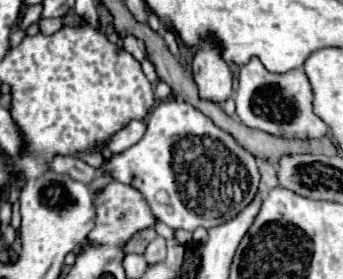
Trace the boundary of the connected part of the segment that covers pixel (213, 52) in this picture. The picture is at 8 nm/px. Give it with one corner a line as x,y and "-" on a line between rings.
207,37
199,43
195,59
193,59
193,77
199,85
199,93
203,99
223,103
231,97
231,69
221,57
221,47
215,39

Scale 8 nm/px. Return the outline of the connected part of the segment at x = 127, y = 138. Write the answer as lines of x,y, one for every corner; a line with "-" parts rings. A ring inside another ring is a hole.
131,121
131,125
127,125
125,129
121,129
119,133
115,133
115,137
109,143
109,151
113,155
123,153
125,149
129,149
131,145
135,145
147,131
147,125
141,121

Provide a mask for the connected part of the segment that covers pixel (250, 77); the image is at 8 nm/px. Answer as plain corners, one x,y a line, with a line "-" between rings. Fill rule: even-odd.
251,59
241,67
239,89
235,95
237,117
253,129
263,129
265,133
275,133
279,137
307,139
327,135
327,125
311,109
311,85
301,69
291,73
275,75
269,73
259,59

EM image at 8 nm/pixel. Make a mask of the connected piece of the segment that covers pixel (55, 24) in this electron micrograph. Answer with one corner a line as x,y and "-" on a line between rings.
57,17
57,19
39,19
37,25
39,25
41,33
51,35
51,33
55,33
55,31
59,31
63,27
63,19
61,17

